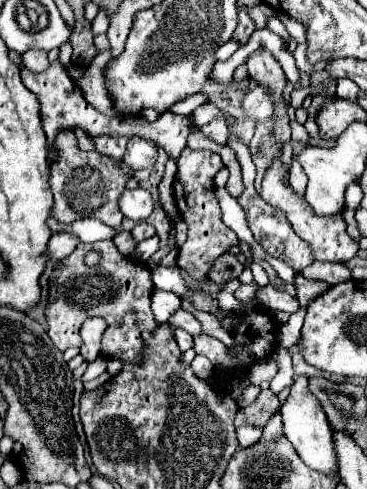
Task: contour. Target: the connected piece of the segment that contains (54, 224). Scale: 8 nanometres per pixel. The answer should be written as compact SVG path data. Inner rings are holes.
M50 216L47 225L52 235L59 232L75 233L81 239L81 243L95 243L95 241L103 241L103 239L113 239L117 235L115 229L111 229L109 225L101 223L94 217L83 217L83 219L76 220L75 223L65 225Z

